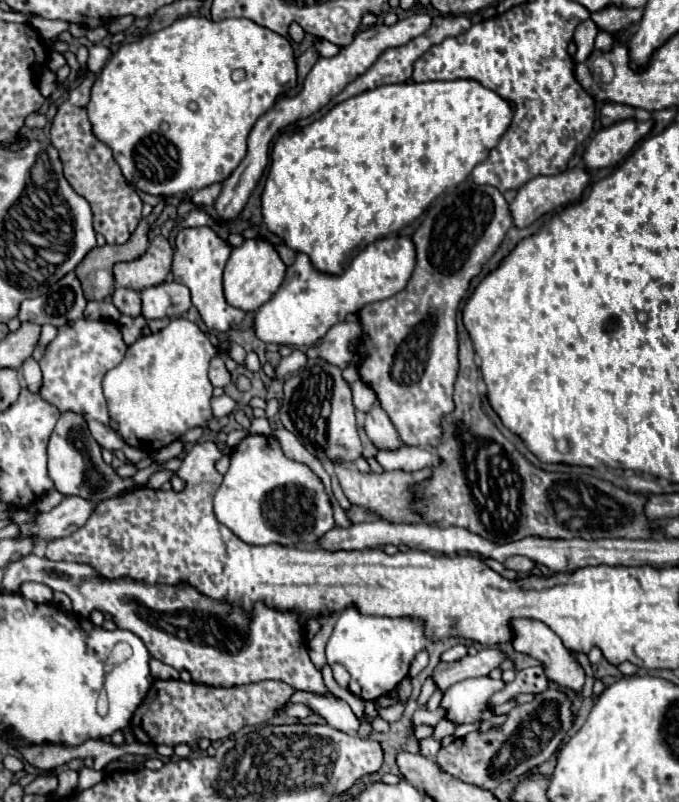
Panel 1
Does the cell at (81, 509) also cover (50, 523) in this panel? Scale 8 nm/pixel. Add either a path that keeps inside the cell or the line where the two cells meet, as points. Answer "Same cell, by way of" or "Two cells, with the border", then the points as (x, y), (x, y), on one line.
Same cell, by way of (56, 523)

